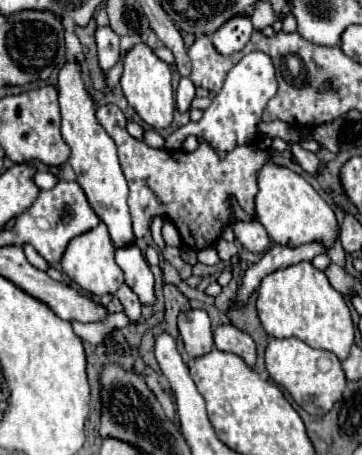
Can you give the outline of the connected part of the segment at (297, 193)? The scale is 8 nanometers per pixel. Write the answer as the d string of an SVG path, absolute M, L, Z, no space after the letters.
M266 162L258 170L258 194L254 200L254 216L266 228L268 236L276 244L300 246L306 242L320 240L326 246L332 246L338 234L334 210L326 200L308 184L308 180L294 170L280 166L276 162Z

